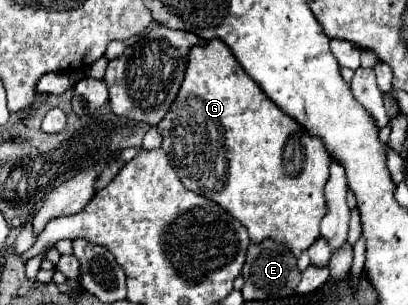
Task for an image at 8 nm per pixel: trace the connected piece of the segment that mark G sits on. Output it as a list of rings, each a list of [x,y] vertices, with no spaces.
[[[221,39],[209,41],[207,47],[197,45],[191,49],[183,85],[165,119],[159,123],[159,135],[163,139],[161,149],[167,153],[181,183],[193,193],[215,201],[241,221],[249,231],[251,243],[273,239],[299,257],[313,241],[317,241],[319,223],[327,213],[323,189],[329,179],[331,159],[321,139],[307,135],[295,119],[285,115],[245,73]]]

